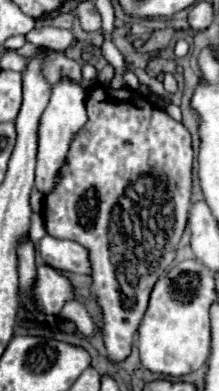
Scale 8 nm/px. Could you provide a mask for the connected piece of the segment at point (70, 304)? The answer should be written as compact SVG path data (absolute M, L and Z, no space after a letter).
M68 300L68 302L64 304L64 308L62 308L60 314L62 314L64 318L72 320L84 336L92 336L92 334L94 334L94 330L96 330L96 328L94 328L94 322L92 322L90 314L86 312L86 308L84 308L78 300Z

